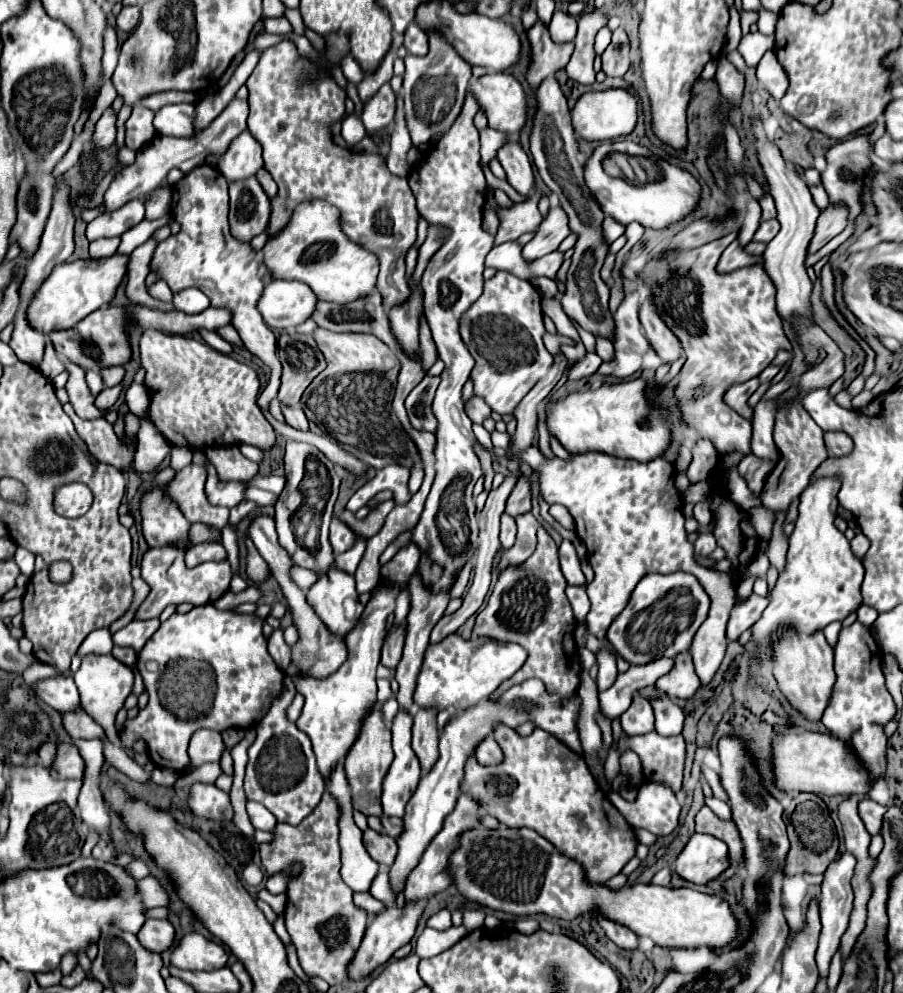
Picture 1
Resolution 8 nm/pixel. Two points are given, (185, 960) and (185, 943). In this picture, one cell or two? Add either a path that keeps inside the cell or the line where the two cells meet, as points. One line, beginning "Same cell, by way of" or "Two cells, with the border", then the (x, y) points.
Same cell, by way of (182, 960)

